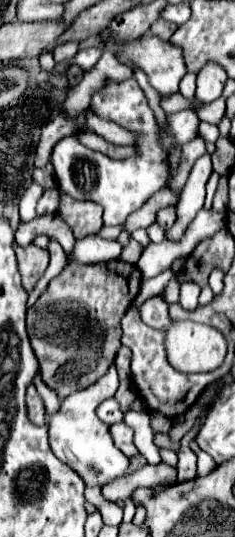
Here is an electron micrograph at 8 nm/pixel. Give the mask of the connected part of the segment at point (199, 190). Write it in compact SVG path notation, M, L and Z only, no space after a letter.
M204 155L200 159L196 159L194 167L192 167L192 173L182 189L182 195L180 195L180 201L178 201L178 217L176 217L176 223L166 231L166 237L176 241L184 235L188 223L196 217L196 213L202 209L204 205L204 199L206 199L206 181L212 173L212 163L210 163L210 157Z

